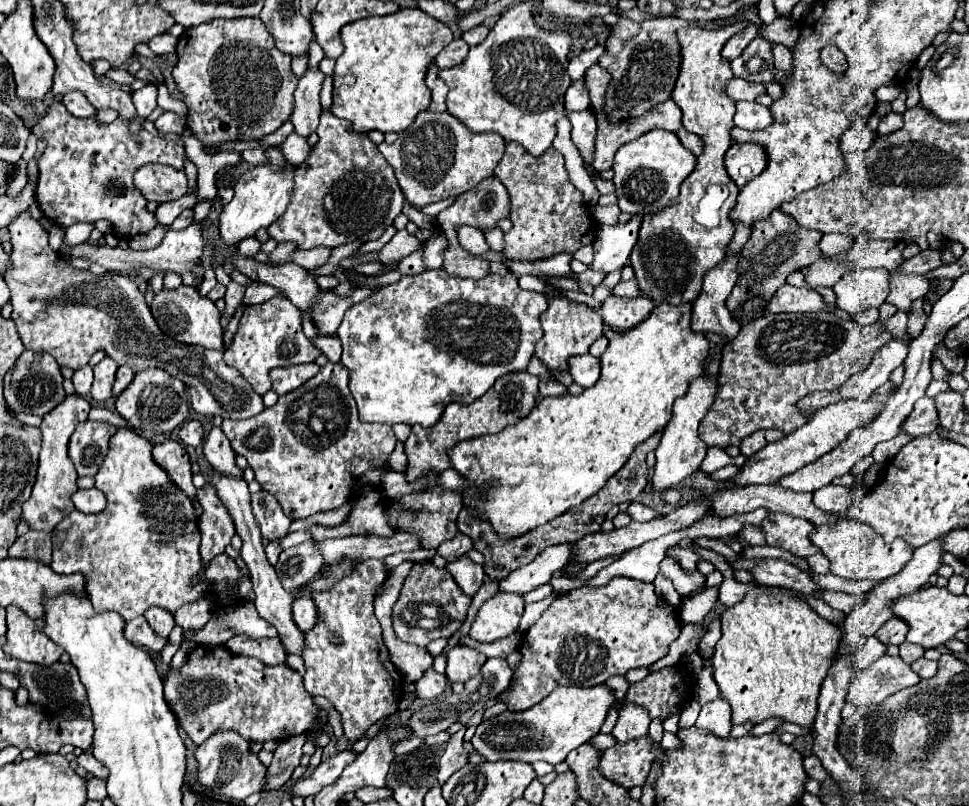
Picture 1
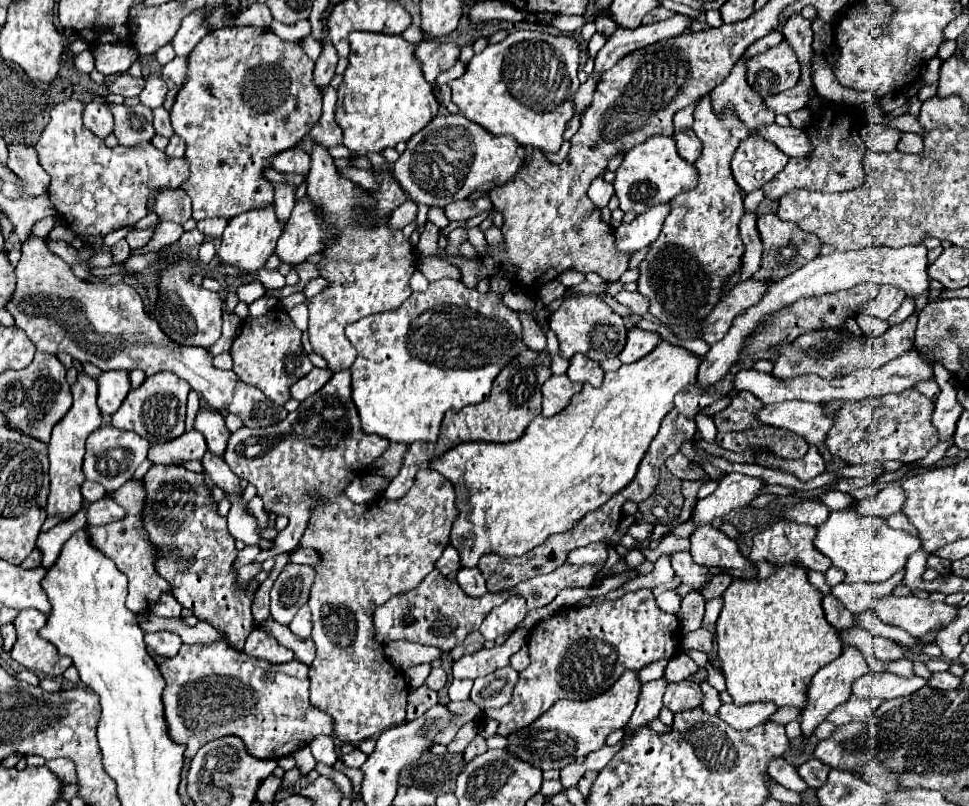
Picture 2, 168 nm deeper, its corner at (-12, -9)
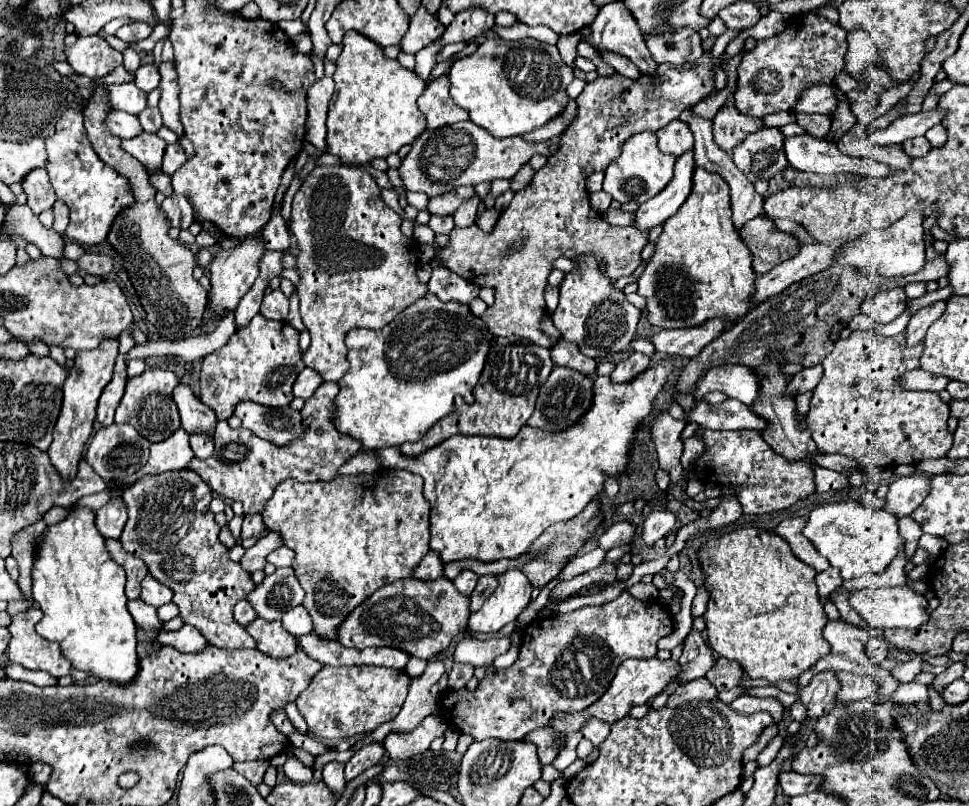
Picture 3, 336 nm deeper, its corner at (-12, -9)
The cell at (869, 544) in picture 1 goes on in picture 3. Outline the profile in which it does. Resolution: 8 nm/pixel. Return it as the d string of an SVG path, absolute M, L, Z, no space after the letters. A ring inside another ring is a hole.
M839 501L815 507L803 529L803 535L817 547L817 551L829 559L833 567L841 571L843 579L861 577L867 573L883 573L897 551L903 547L903 539L897 533L897 517L885 509L871 509L859 501Z

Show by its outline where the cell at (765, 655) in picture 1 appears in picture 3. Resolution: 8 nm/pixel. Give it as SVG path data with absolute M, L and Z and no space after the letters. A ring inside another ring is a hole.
M755 527L737 529L707 541L699 549L697 561L705 577L703 583L709 591L709 603L703 615L707 623L707 641L719 657L739 661L745 677L767 679L771 683L779 679L789 681L809 669L813 661L829 653L829 645L821 633L827 623L827 615L817 597L815 571L799 561L791 553L789 543L779 535Z

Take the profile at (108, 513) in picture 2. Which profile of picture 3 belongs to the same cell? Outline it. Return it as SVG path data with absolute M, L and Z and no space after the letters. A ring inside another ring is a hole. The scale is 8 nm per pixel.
M111 499L111 503L107 503L97 511L97 519L95 519L97 529L103 533L105 539L119 539L125 521L127 521L127 513L121 499Z

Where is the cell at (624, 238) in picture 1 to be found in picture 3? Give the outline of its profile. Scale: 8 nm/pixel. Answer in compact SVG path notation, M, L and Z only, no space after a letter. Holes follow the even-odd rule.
M693 151L679 155L675 161L673 179L661 193L657 193L657 197L645 201L637 209L637 219L633 225L637 225L639 229L651 229L659 223L665 223L669 217L673 217L691 193L693 171L695 171Z

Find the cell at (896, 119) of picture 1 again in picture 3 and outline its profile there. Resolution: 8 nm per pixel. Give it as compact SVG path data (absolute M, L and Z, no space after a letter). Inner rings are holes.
M913 137L913 139L903 143L903 149L905 149L905 153L909 157L923 157L923 155L929 153L931 145L929 145L929 141L925 137Z

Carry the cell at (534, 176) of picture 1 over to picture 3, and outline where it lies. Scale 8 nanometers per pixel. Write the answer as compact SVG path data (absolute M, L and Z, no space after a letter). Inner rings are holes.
M705 53L697 69L693 69L693 65L681 65L681 69L677 69L675 65L659 65L657 81L645 75L641 75L641 79L637 81L631 81L617 73L613 77L597 77L595 81L587 83L583 93L577 97L577 117L563 131L563 141L559 145L559 151L547 159L545 167L535 171L533 181L525 189L515 193L509 207L501 213L495 229L491 233L481 233L481 229L475 225L465 229L453 227L453 231L449 233L449 245L439 249L439 263L449 271L455 271L459 277L473 281L477 287L495 289L495 303L487 307L487 311L481 317L489 333L499 337L511 337L511 335L525 337L535 345L547 349L553 347L553 339L543 333L541 321L545 317L543 291L547 287L547 275L551 273L553 261L557 257L573 259L581 253L599 255L607 263L607 275L615 279L631 275L639 267L641 249L645 247L649 233L637 227L613 227L605 219L599 219L601 215L589 207L589 193L585 189L585 179L593 171L603 171L605 165L609 165L609 161L617 157L621 145L629 137L641 131L655 133L657 129L677 119L683 109L707 97L713 91L713 73L711 73L713 65L721 65L721 61L717 57L711 57L711 53Z

